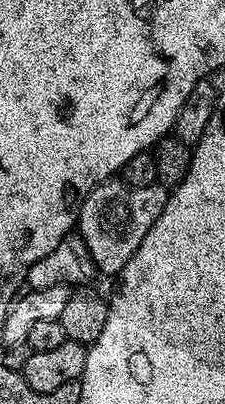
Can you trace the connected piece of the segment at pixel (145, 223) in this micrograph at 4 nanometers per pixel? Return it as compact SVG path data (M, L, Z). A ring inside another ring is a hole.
M106 181L81 202L79 234L91 253L94 268L100 274L102 271L105 275L120 276L135 249L139 249L143 237L147 237L151 225L155 225L159 213L163 213L167 200L169 191L160 185L130 187L124 181Z

